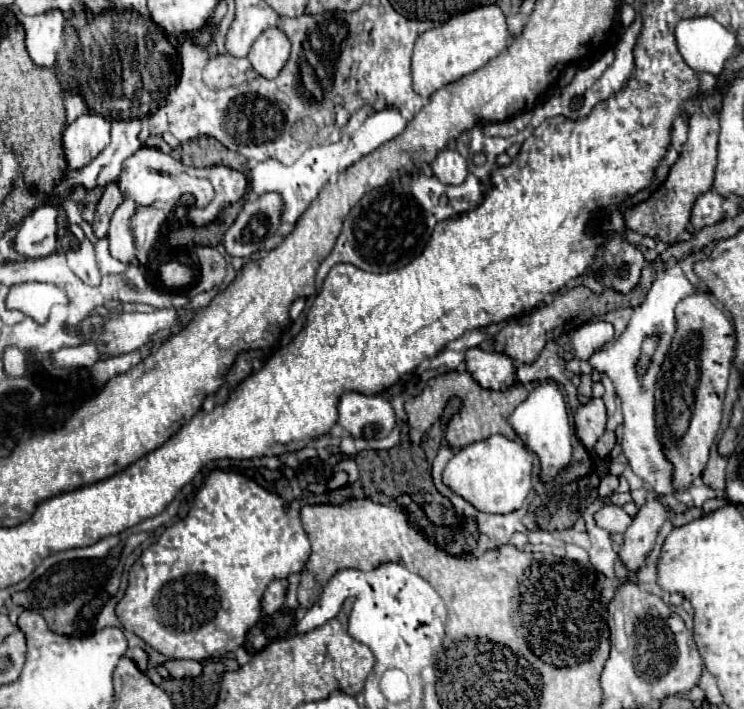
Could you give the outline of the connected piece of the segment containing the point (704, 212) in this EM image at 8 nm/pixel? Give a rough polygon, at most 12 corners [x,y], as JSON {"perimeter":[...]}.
{"perimeter":[[715,190],[699,196],[691,226],[701,230],[725,218],[723,196]]}

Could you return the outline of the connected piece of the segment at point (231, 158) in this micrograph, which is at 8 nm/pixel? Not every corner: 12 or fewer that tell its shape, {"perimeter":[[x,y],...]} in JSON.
{"perimeter":[[217,140],[175,148],[183,164],[227,164],[247,172],[247,160]]}

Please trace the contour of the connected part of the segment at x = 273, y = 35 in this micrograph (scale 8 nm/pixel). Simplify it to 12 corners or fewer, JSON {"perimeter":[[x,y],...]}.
{"perimeter":[[267,28],[247,58],[263,78],[275,78],[291,50],[283,30]]}

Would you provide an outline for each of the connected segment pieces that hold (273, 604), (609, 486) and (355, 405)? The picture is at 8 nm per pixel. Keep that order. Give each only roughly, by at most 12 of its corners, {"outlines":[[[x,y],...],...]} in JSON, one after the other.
{"outlines":[[[287,578],[273,580],[263,596],[263,614],[285,602]],[[613,474],[603,476],[599,482],[599,496],[611,496],[619,486]],[[347,392],[339,424],[355,438],[385,438],[395,412],[383,394]]]}

